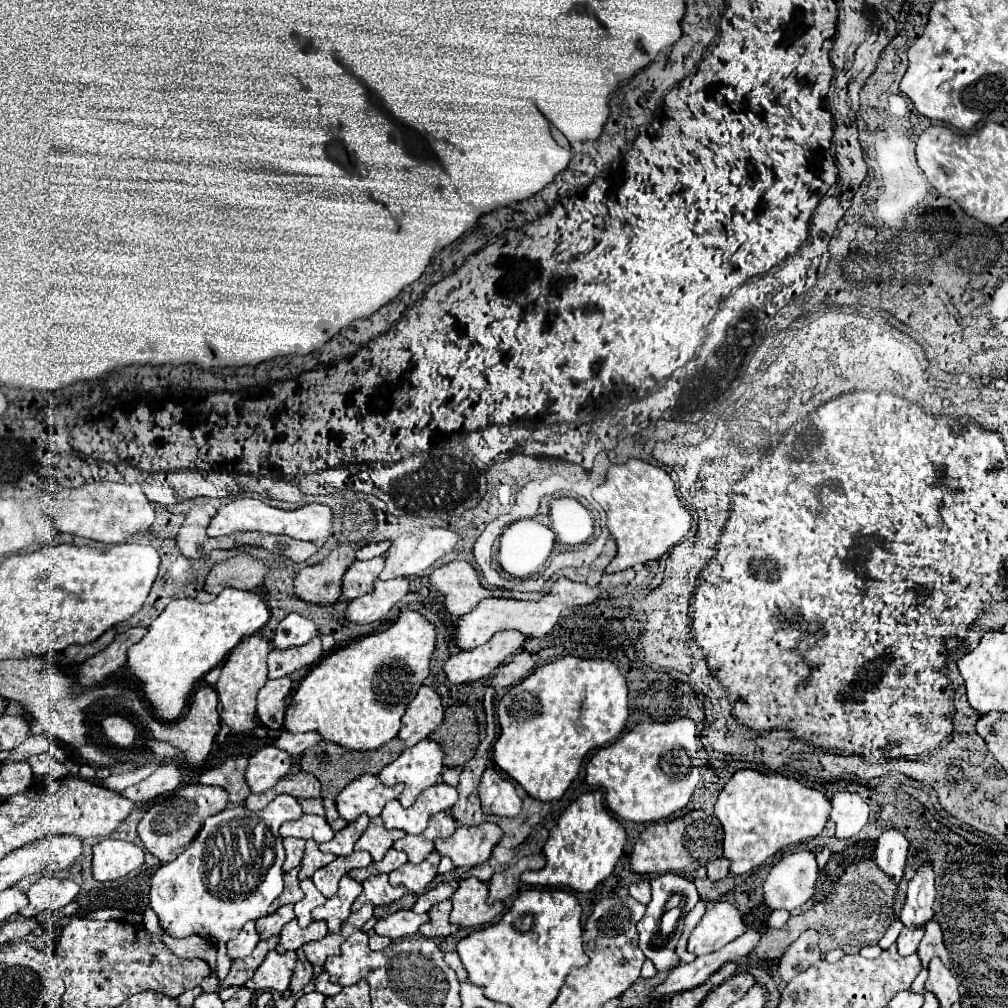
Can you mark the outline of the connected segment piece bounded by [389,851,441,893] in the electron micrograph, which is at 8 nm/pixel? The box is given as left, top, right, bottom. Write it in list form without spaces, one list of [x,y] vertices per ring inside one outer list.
[[[433,851],[425,861],[421,861],[419,865],[413,863],[405,863],[401,869],[395,869],[389,875],[389,883],[391,885],[403,885],[407,887],[407,891],[411,893],[421,893],[437,875],[437,865],[439,865],[441,855],[437,851]]]

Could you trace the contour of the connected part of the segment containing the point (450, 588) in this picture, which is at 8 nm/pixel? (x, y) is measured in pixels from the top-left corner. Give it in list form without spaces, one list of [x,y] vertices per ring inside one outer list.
[[[451,561],[429,575],[429,583],[443,595],[449,615],[461,617],[469,613],[481,599],[493,597],[491,589],[481,587],[477,571],[467,561]]]

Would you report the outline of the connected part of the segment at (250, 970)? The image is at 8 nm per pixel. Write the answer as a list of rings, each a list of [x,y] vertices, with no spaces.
[[[273,935],[273,937],[265,939],[265,941],[259,941],[257,947],[253,949],[253,953],[249,957],[237,959],[231,965],[231,971],[229,971],[227,979],[225,979],[225,985],[245,985],[245,981],[257,971],[257,967],[263,963],[265,955],[269,951],[273,951],[277,947],[277,943],[279,943],[279,937],[277,935]]]

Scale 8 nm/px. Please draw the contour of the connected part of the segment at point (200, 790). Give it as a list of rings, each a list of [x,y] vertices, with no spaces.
[[[195,783],[195,785],[187,785],[183,789],[175,789],[151,803],[151,807],[145,811],[143,819],[137,825],[137,835],[151,855],[155,855],[161,863],[169,863],[189,847],[193,837],[203,827],[203,821],[209,815],[217,815],[219,811],[223,811],[227,807],[227,803],[229,803],[227,793],[221,787]]]

